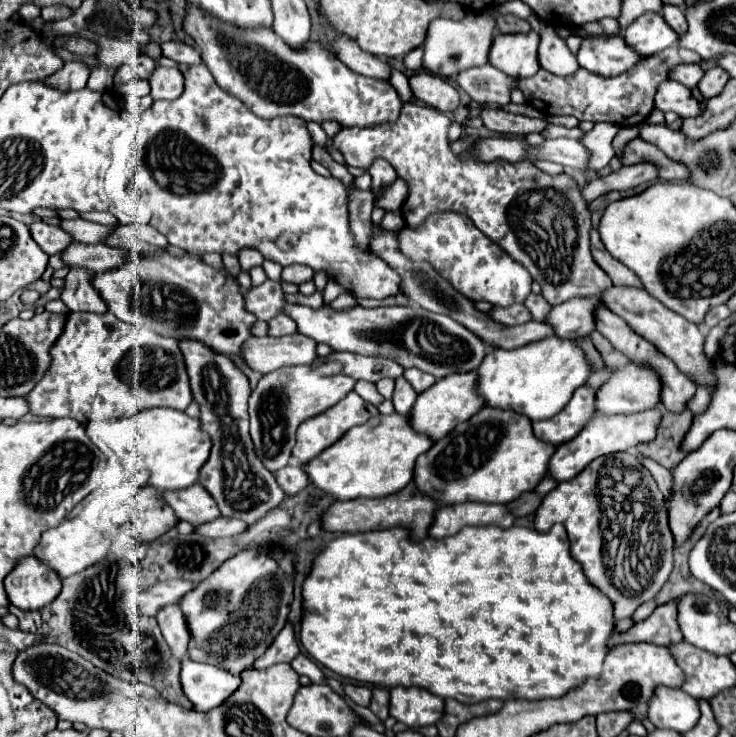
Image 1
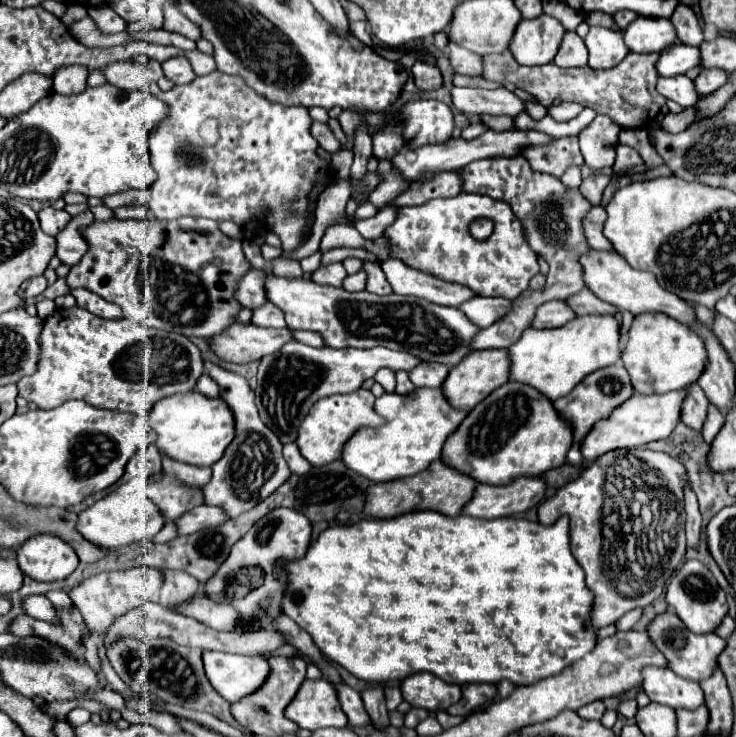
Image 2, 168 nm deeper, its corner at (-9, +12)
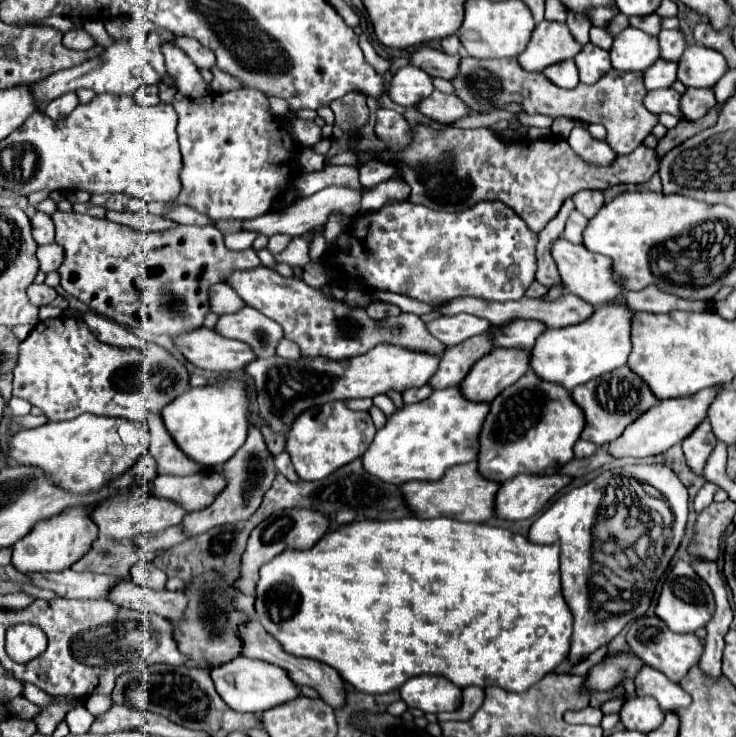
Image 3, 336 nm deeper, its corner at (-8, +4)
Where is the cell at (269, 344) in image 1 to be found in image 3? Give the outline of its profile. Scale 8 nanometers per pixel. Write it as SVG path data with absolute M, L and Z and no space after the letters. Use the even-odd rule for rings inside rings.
M199 328L175 338L181 354L203 370L235 372L243 370L257 356L253 348L241 340L225 338L213 328Z

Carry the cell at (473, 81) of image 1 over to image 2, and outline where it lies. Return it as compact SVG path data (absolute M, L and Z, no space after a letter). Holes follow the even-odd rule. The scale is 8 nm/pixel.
M448 44L446 48L446 56L450 60L450 66L454 68L454 72L458 74L466 74L466 76L478 76L482 70L482 60L476 54L470 54L468 50L460 48L458 44Z

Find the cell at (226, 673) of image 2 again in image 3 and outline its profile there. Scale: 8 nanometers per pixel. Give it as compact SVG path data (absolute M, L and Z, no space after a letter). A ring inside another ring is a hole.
M239 656L227 664L219 664L219 666L211 668L211 678L213 678L217 694L235 712L253 712L253 714L265 712L273 706L293 700L299 694L299 688L293 684L293 680L287 676L287 672L279 670L273 664L267 664L261 660L251 660L245 656Z

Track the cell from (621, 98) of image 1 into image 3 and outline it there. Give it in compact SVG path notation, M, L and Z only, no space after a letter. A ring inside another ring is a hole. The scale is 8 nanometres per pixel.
M465 56L459 64L459 74L453 80L453 86L457 88L455 94L459 94L459 98L465 100L467 104L469 104L469 88L471 88L471 94L495 96L495 98L481 98L483 106L489 106L487 104L489 100L499 104L519 102L527 114L547 114L551 118L567 116L573 120L581 120L585 124L599 122L607 128L607 142L611 144L611 148L615 148L617 154L633 152L659 122L657 114L649 112L643 104L643 98L647 96L647 88L643 84L643 72L609 70L597 84L591 86L577 84L573 90L565 90L555 86L541 72L523 72L523 68L519 68L515 58L469 60L469 56Z

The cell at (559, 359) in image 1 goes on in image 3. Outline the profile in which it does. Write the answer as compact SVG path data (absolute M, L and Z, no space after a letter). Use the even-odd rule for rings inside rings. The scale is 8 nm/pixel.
M605 304L599 306L591 318L587 318L583 324L573 324L567 328L549 328L543 332L543 336L537 338L535 346L531 348L529 368L545 382L559 384L565 390L573 390L575 386L603 376L615 368L625 366L627 356L631 352L631 316L627 306L615 306Z

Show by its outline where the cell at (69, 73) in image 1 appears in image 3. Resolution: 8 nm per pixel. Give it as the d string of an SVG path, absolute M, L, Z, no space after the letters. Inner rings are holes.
M63 94L61 98L55 98L55 100L45 108L45 114L51 116L53 120L61 120L61 118L69 116L69 114L75 110L77 104L79 104L77 94Z

